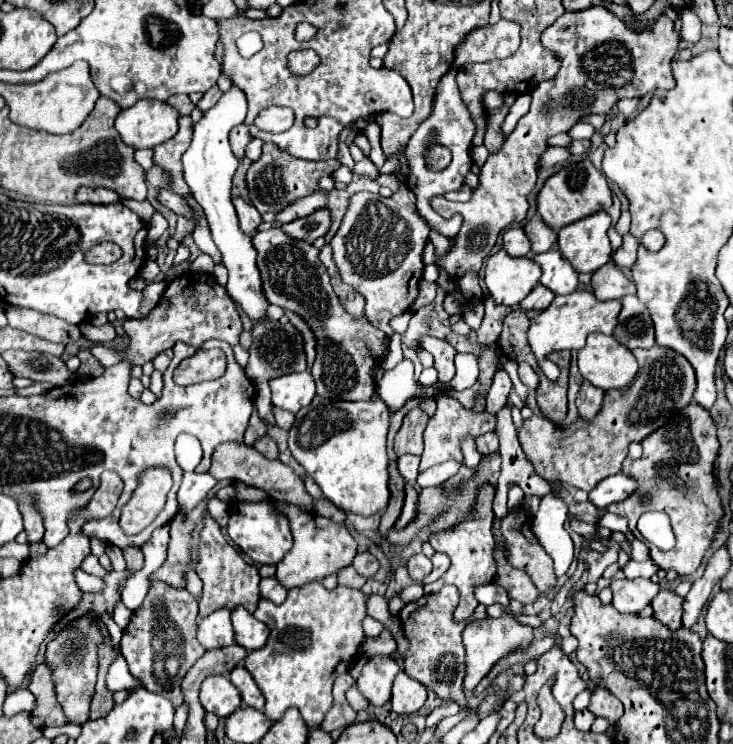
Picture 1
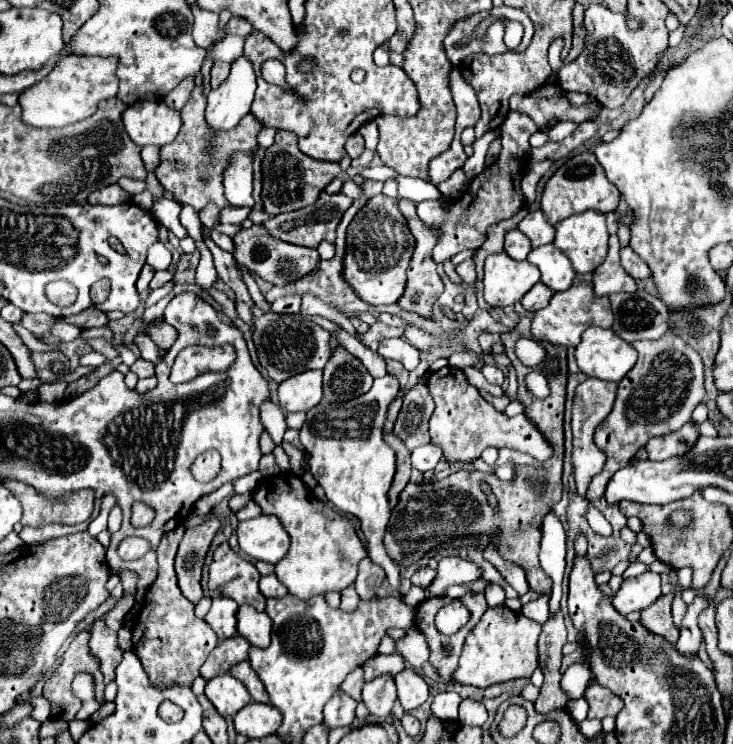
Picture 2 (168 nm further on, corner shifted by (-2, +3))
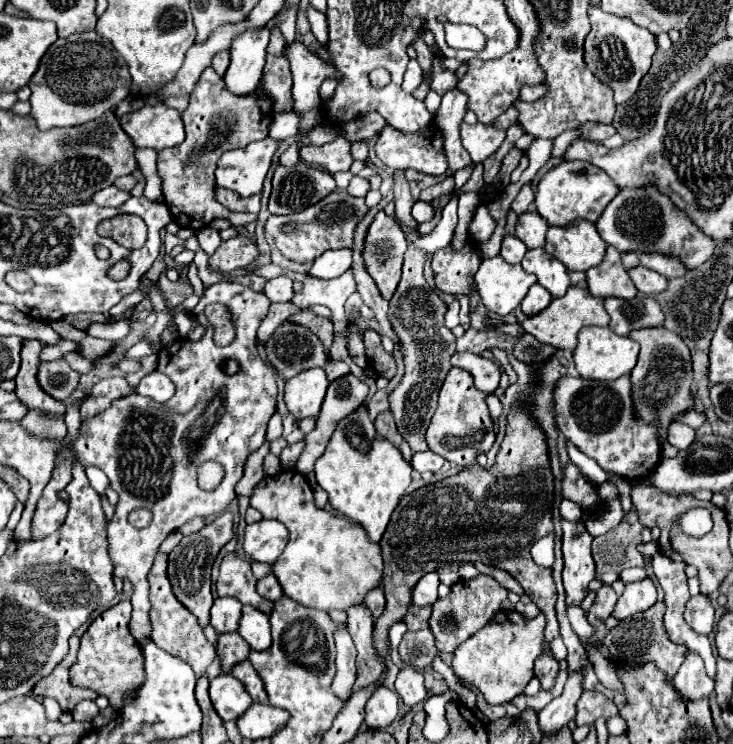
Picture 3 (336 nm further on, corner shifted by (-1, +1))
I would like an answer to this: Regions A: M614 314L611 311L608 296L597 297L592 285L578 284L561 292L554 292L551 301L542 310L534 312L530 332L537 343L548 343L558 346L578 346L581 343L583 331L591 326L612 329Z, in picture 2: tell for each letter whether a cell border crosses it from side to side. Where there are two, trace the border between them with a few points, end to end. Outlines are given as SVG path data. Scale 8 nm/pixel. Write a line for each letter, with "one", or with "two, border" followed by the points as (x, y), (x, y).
A: one

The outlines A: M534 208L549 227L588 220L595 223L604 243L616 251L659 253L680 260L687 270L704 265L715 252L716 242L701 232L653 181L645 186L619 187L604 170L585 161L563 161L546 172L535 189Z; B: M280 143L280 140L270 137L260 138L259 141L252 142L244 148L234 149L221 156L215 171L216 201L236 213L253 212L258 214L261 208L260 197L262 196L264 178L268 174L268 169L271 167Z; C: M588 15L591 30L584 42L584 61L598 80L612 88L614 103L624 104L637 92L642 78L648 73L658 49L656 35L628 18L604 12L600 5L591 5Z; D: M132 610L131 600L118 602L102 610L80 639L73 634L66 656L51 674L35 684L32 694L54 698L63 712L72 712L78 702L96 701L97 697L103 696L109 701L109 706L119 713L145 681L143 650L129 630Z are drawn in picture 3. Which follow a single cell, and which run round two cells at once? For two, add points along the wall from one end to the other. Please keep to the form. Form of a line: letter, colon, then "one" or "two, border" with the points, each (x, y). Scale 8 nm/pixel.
A: two, border (619, 187), (599, 215), (599, 218), (594, 222)
B: two, border (216, 185), (231, 188), (243, 196), (257, 192), (260, 193)
C: one
D: two, border (80, 639), (76, 658), (68, 668), (68, 678), (74, 685), (87, 687), (99, 695)

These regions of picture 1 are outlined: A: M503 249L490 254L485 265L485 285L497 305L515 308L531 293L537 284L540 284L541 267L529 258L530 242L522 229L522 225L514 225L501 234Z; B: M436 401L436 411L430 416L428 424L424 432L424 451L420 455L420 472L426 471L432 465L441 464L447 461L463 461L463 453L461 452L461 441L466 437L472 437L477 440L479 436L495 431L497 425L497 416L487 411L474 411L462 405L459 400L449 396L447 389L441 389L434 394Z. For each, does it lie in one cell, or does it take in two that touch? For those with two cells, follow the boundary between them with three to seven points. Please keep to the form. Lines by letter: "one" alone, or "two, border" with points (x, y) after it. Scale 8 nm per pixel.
A: two, border (502, 249), (510, 256), (527, 256)
B: one

